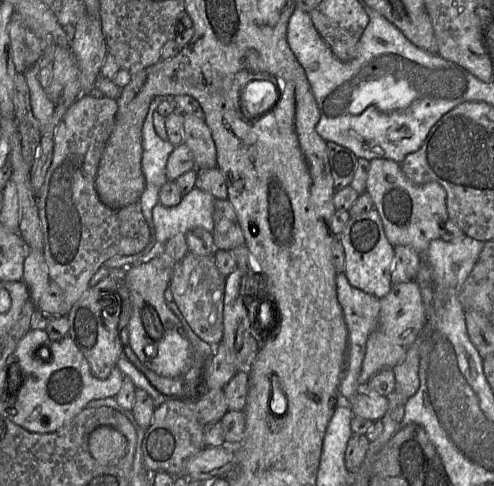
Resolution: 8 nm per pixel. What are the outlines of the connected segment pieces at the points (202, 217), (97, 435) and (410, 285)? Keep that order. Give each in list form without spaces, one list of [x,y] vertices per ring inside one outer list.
[[[197,187],[183,196],[175,207],[166,207],[158,202],[152,211],[156,240],[162,246],[177,234],[186,234],[195,228],[213,231],[215,197]]]
[[[102,425],[91,432],[88,450],[101,465],[117,463],[126,453],[126,439],[115,428]]]
[[[415,281],[403,282],[392,285],[388,294],[380,299],[380,315],[379,326],[370,334],[366,343],[366,352],[362,363],[361,372],[358,377],[358,382],[362,387],[372,376],[381,371],[382,369],[392,369],[406,356],[407,349],[416,343],[419,335],[421,334],[424,323],[426,322],[426,309],[421,295],[419,285]]]

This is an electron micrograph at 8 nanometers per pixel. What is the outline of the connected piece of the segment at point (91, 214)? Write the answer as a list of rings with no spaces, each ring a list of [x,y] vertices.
[[[86,93],[81,94],[81,96],[78,97],[78,99],[68,108],[67,112],[63,116],[61,122],[58,124],[55,130],[52,162],[47,171],[44,184],[37,195],[38,213],[43,234],[43,252],[47,265],[48,275],[51,282],[56,283],[63,291],[66,302],[68,304],[68,311],[70,307],[89,289],[91,278],[98,271],[98,269],[104,265],[105,261],[114,257],[135,255],[141,252],[148,245],[150,240],[149,227],[143,216],[140,206],[140,200],[121,209],[111,209],[101,201],[95,187],[98,166],[103,154],[104,147],[113,131],[117,110],[118,101],[101,94]]]

